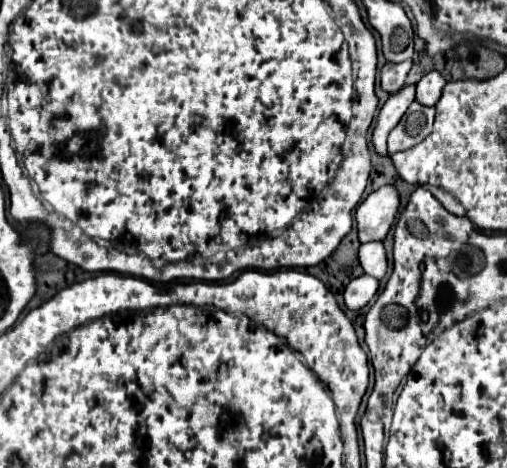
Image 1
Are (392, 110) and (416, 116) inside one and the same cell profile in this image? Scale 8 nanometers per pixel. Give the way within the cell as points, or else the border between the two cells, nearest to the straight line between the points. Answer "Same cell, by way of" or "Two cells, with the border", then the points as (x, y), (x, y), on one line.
Two cells, with the border (388, 156), (387, 141), (389, 133), (399, 124), (401, 117), (405, 115), (407, 109), (409, 109), (411, 103), (414, 103), (414, 101)

